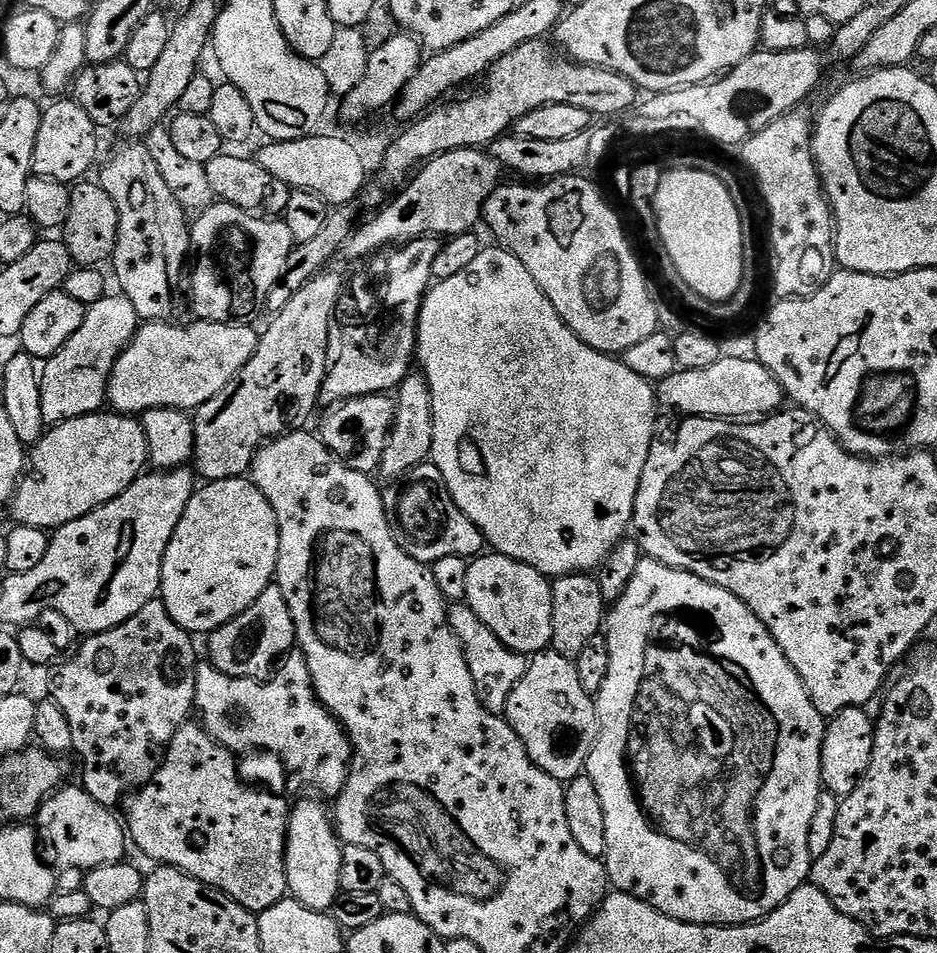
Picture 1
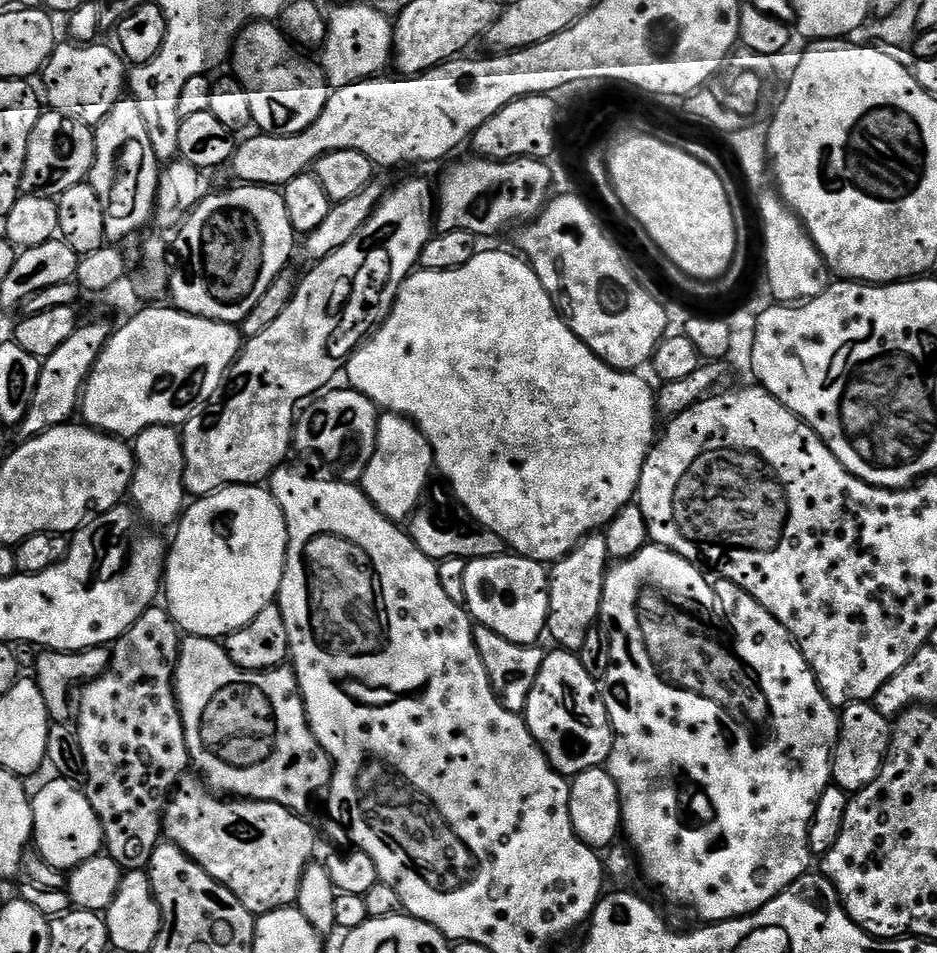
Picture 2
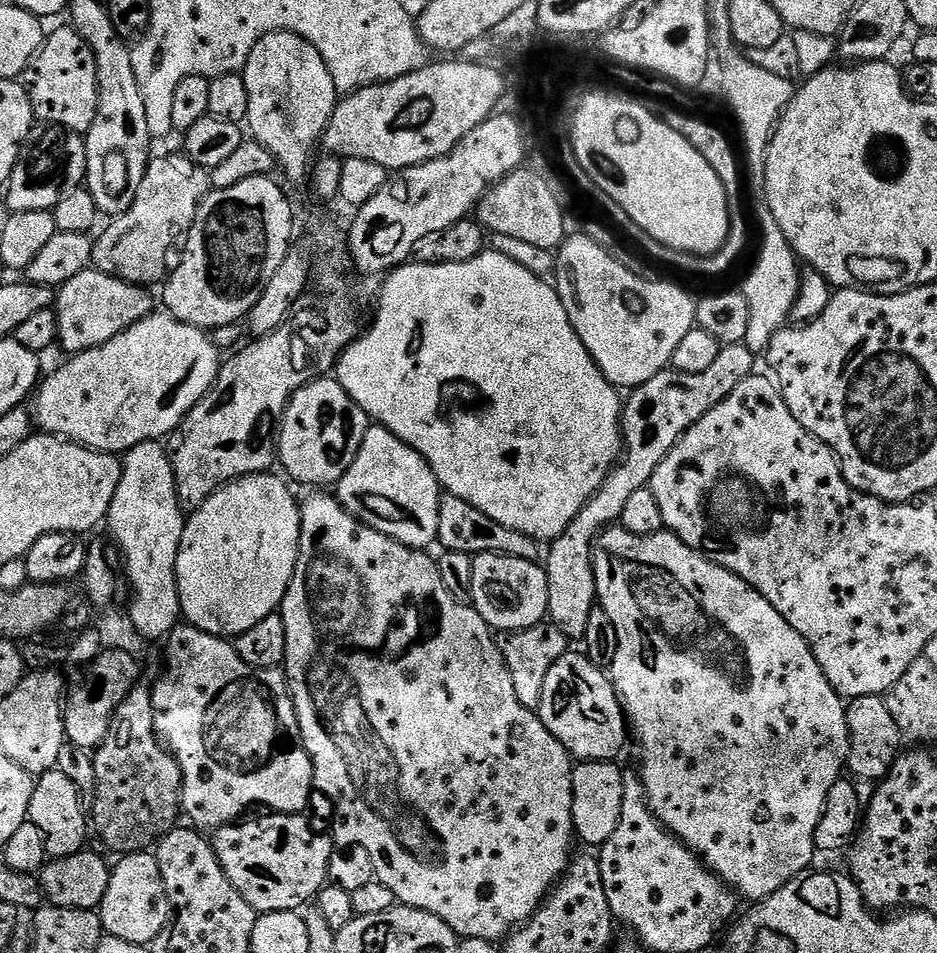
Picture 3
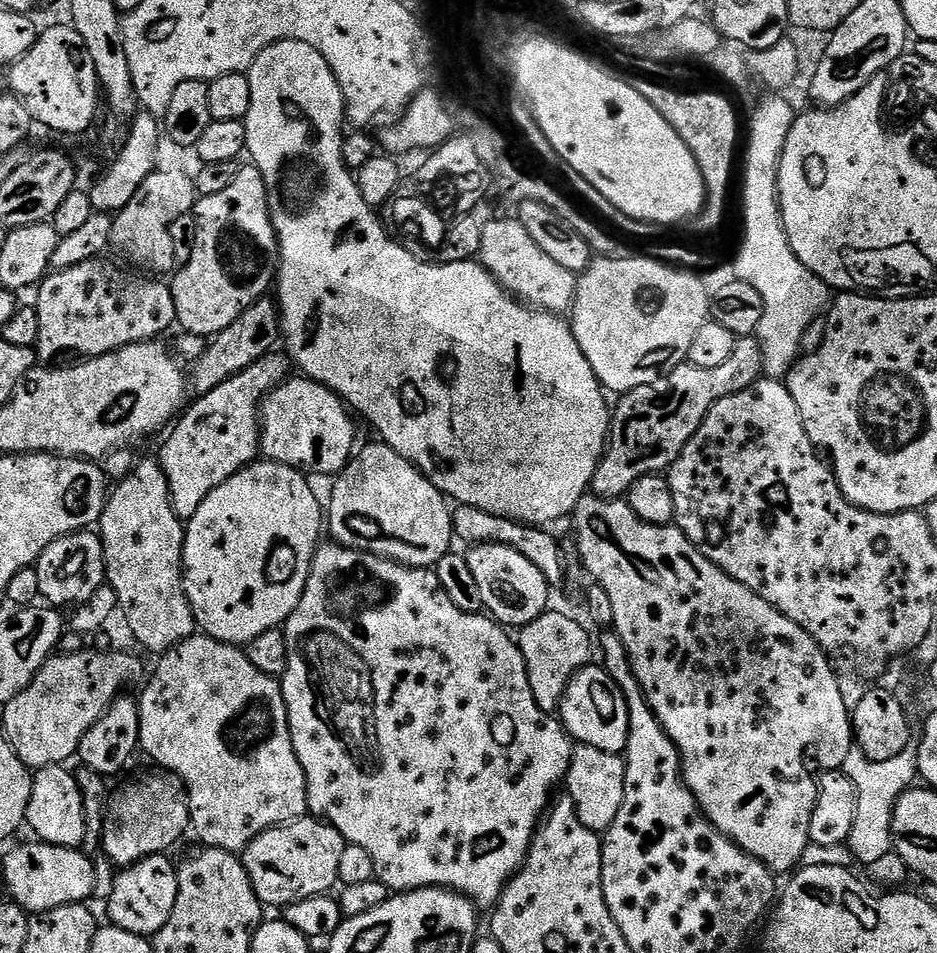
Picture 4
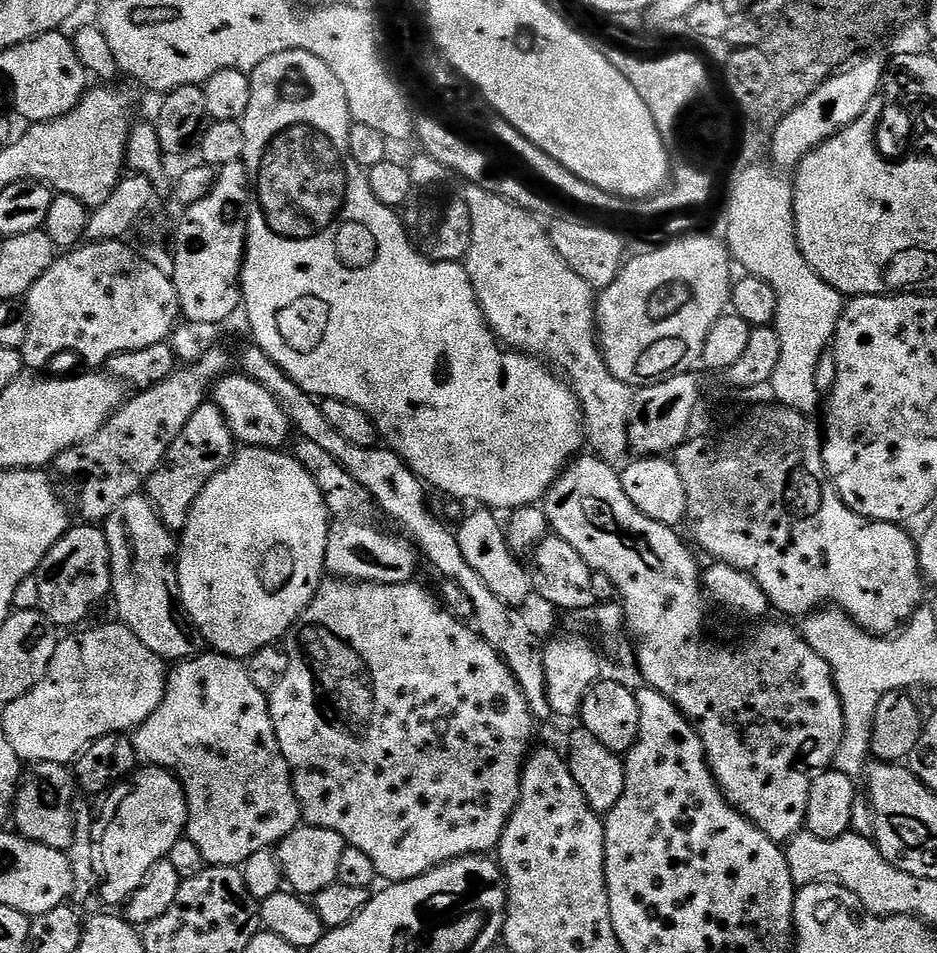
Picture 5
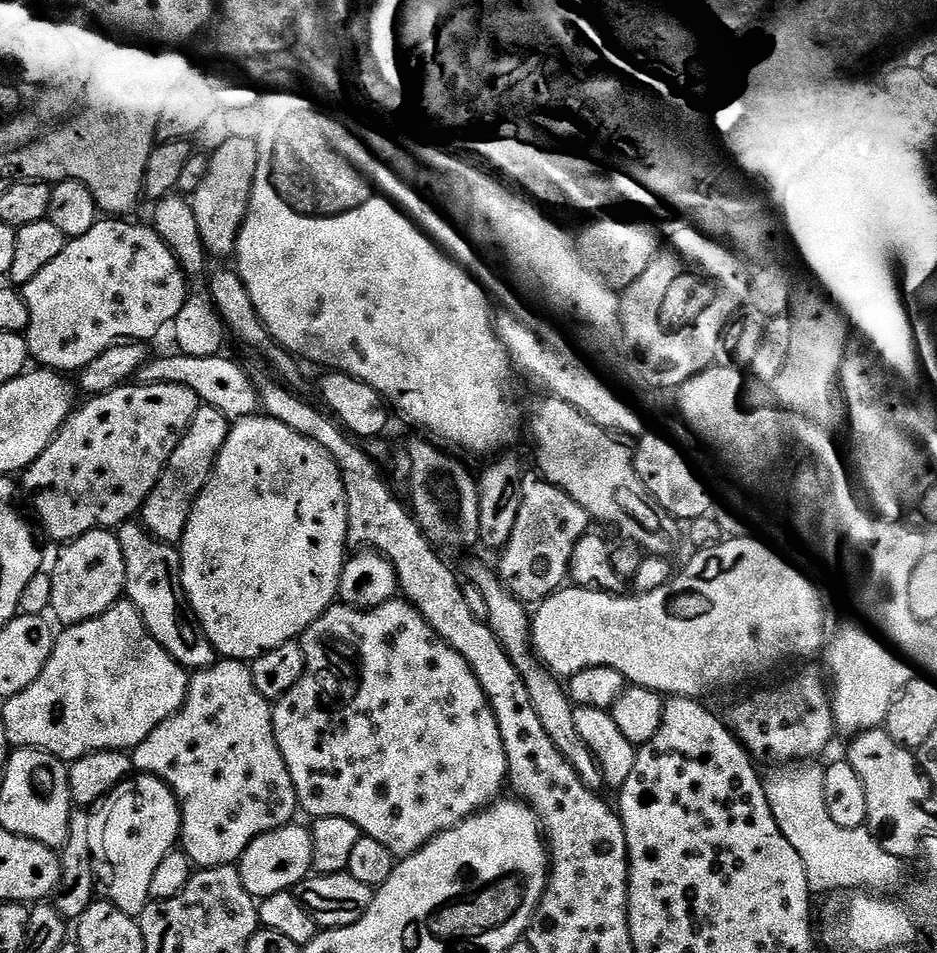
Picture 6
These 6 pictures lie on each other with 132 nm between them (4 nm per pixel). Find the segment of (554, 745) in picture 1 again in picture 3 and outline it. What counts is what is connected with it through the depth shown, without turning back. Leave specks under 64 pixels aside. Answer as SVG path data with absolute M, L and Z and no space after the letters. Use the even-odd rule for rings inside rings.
M569 650L554 666L550 666L550 674L546 674L546 686L542 686L542 698L538 715L540 721L566 746L568 755L576 762L587 762L589 760L607 760L609 762L617 759L616 755L624 748L624 739L629 739L630 729L624 719L624 711L620 700L616 696L616 688L613 686L609 673L603 668L594 666L588 661L587 655L579 651Z

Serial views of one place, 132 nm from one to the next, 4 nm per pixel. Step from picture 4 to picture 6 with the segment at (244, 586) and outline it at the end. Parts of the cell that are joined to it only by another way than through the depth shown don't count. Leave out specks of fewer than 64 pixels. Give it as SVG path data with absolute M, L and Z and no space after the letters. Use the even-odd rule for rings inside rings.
M236 428L229 436L223 437L220 452L216 455L216 463L213 464L208 479L197 491L196 498L189 507L188 521L178 545L178 551L180 551L179 591L182 593L183 599L184 596L188 599L188 608L196 615L197 622L195 621L195 623L198 625L203 639L211 645L212 651L217 657L228 662L251 662L278 646L293 643L319 616L324 615L333 607L332 600L334 604L338 596L338 577L342 567L342 559L340 560L342 524L338 519L336 507L332 505L332 500L328 497L327 487L307 471L293 466L276 449L271 448L253 433L252 436L250 433Z

